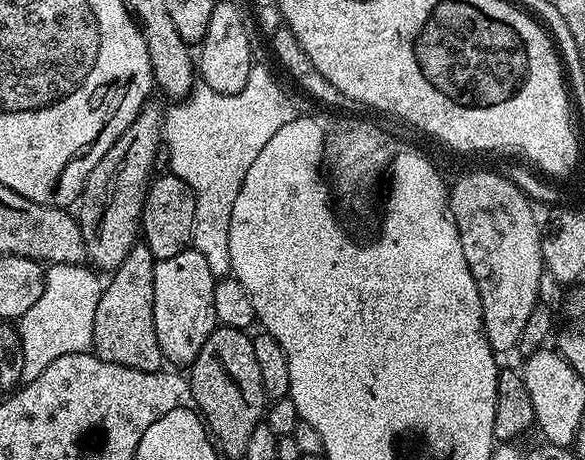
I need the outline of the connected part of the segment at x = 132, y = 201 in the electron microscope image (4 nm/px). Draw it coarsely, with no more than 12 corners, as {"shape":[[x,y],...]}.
{"shape":[[147,103],[85,180],[86,260],[113,273],[139,243],[162,144]]}

